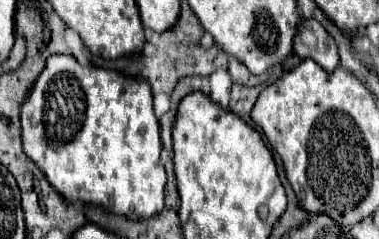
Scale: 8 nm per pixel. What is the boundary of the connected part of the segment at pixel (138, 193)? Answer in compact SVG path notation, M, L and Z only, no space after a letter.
M53 55L47 61L45 71L39 75L37 83L33 85L29 97L25 99L23 107L21 107L21 145L25 155L37 163L37 167L45 173L47 181L53 185L53 189L65 197L69 203L75 201L83 201L83 203L93 203L103 207L107 213L115 213L115 215L127 215L133 213L135 217L153 217L157 213L163 211L163 197L165 197L165 169L161 165L161 137L159 137L159 121L155 117L153 111L153 95L151 95L151 87L145 81L135 81L135 79L125 79L123 75L115 73L115 71L105 71L105 69L87 69L81 67L79 61L71 55Z

